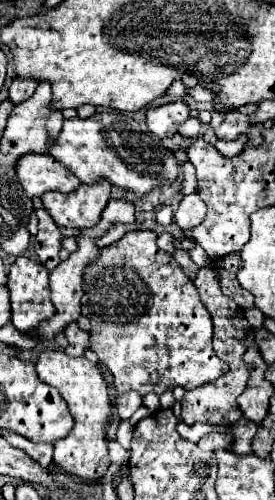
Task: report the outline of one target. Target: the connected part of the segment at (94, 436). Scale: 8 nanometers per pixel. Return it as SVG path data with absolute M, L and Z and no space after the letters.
M46 349L40 353L36 361L36 371L42 381L46 381L48 385L60 391L74 417L72 431L64 439L54 443L54 463L62 471L76 475L84 481L102 477L110 465L108 441L116 435L118 429L116 409L108 395L108 385L104 381L102 371L86 357L70 357L64 351L56 351L56 349Z

